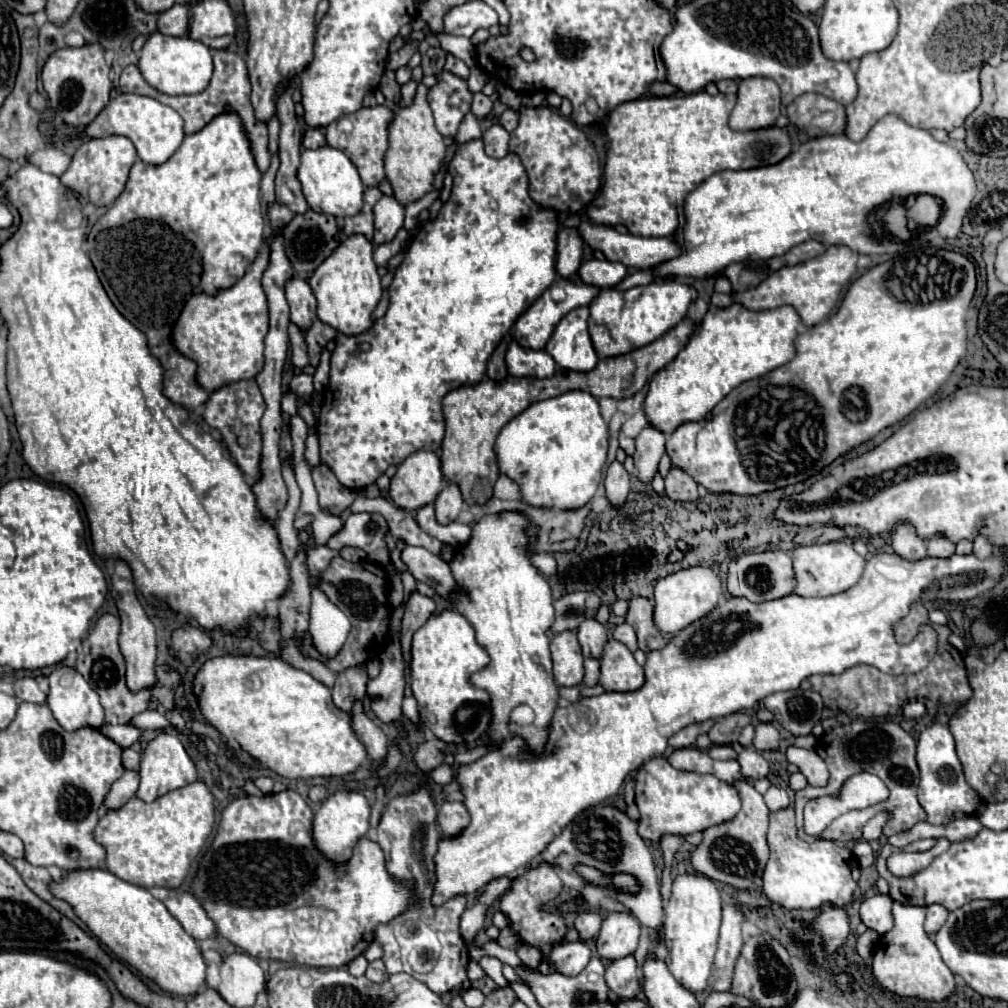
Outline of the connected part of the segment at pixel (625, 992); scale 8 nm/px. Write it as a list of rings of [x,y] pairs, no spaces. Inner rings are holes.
[[[625,956],[617,962],[611,962],[605,970],[605,982],[609,994],[619,1000],[633,1000],[641,992],[639,984],[639,968],[633,956]]]

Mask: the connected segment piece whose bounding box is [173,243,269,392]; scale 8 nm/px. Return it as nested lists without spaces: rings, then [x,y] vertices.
[[[265,243],[265,251],[251,264],[251,268],[245,272],[245,276],[231,286],[229,290],[223,290],[217,296],[197,294],[181,312],[181,318],[177,320],[177,326],[173,326],[173,344],[181,354],[189,354],[197,362],[197,382],[205,386],[207,392],[215,392],[223,384],[231,384],[237,380],[255,378],[263,370],[263,338],[269,328],[269,316],[267,316],[267,298],[261,288],[261,274],[267,268],[269,254]]]

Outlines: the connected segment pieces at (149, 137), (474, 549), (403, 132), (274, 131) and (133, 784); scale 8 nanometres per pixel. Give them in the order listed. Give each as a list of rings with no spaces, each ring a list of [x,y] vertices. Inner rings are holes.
[[[139,94],[115,96],[101,110],[101,114],[85,128],[85,136],[89,136],[89,138],[103,138],[103,136],[113,136],[113,134],[127,136],[135,144],[139,158],[145,164],[153,164],[153,166],[167,162],[185,138],[183,118],[173,108],[157,102],[155,98],[139,96]]]
[[[521,512],[483,516],[473,528],[469,544],[461,548],[461,558],[451,560],[453,576],[461,590],[465,590],[455,598],[453,606],[469,618],[477,642],[485,646],[491,656],[491,664],[473,674],[471,682],[491,694],[493,746],[511,734],[521,734],[523,738],[529,738],[537,750],[543,750],[547,740],[545,726],[549,726],[559,700],[559,688],[551,674],[547,638],[555,614],[549,584],[527,558],[527,534],[535,534],[535,530]],[[519,704],[529,704],[535,710],[535,722],[531,726],[515,726],[509,720],[511,710]]]
[[[385,70],[385,74],[381,76],[379,88],[381,88],[385,100],[391,100],[391,104],[395,106],[395,118],[389,128],[389,150],[385,154],[385,174],[393,186],[395,200],[401,202],[403,206],[407,206],[409,202],[415,202],[433,190],[435,174],[439,172],[441,162],[445,158],[445,142],[443,142],[443,136],[437,134],[433,114],[431,114],[429,102],[427,102],[427,88],[423,84],[419,84],[417,96],[415,96],[413,104],[407,108],[399,108],[399,104],[397,104],[399,84],[395,80],[393,70]]]
[[[271,118],[269,124],[267,124],[267,128],[269,128],[269,148],[271,148],[271,152],[277,152],[277,148],[279,148],[279,128],[281,128],[281,124],[279,124],[277,118]]]
[[[127,770],[109,790],[109,794],[105,796],[103,806],[107,810],[119,810],[127,800],[131,800],[137,792],[139,786],[139,774],[135,770]]]

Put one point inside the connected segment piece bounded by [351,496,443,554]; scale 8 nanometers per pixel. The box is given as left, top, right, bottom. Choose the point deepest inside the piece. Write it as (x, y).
(403, 526)

